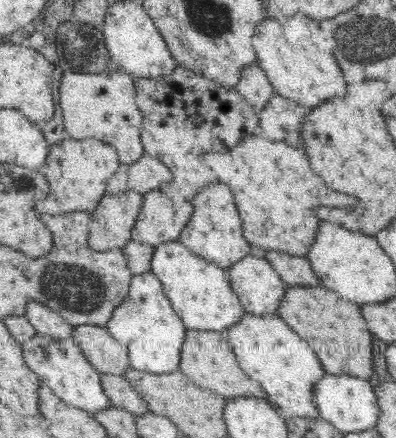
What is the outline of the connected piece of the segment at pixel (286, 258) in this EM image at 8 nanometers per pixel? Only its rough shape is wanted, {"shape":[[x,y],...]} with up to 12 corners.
{"shape":[[284,251],[265,259],[291,286],[320,285],[311,262]]}

